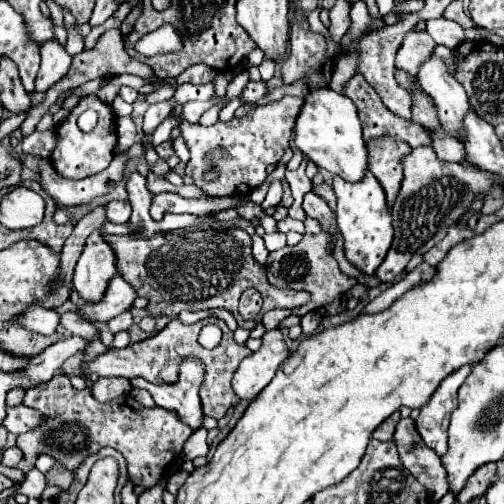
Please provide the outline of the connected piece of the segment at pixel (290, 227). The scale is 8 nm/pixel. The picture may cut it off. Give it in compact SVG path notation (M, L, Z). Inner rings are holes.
M288 216L288 218L284 218L284 220L280 220L280 222L278 222L278 230L280 230L280 232L284 232L284 234L288 234L288 232L304 234L304 224Z

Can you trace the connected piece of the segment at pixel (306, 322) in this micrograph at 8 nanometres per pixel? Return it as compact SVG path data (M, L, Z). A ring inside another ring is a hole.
M309 312L301 318L300 325L302 327L302 333L305 336L311 336L314 334L318 328L320 321L322 320L321 316L313 314L317 313Z

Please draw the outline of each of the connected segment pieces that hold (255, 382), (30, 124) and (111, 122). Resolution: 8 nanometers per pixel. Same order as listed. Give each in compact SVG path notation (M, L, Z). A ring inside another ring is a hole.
M278 328L268 330L262 336L262 346L258 352L250 354L240 362L232 378L232 388L242 400L252 400L258 392L270 384L278 366L288 358L288 346Z
M108 30L108 32L104 32L104 34L100 36L98 44L96 44L92 50L84 50L84 52L80 52L80 54L76 54L76 56L72 58L72 68L70 68L66 80L62 80L62 82L58 82L54 88L50 88L50 90L46 92L46 100L40 102L38 106L34 106L34 108L28 112L26 120L24 120L22 126L20 126L22 136L28 136L28 134L32 134L32 132L36 130L36 124L38 124L38 120L42 118L42 112L46 112L46 110L56 102L56 98L58 98L62 92L70 90L70 88L78 88L78 86L82 86L84 82L102 78L102 76L106 76L106 74L134 74L134 76L140 76L140 78L148 80L148 82L152 82L152 84L156 84L156 86L162 86L162 84L180 86L180 84L182 84L178 78L166 78L164 82L162 82L160 78L156 78L156 76L154 76L154 70L152 70L148 64L142 64L142 62L134 60L134 58L124 50L120 30Z
M86 96L80 100L80 104L70 112L70 116L56 128L58 134L58 146L52 152L52 166L60 172L60 176L64 178L88 178L94 176L98 172L102 172L114 158L114 146L116 146L116 118L114 118L114 110L112 106L104 104L102 100L98 100L96 96ZM94 108L98 112L98 124L92 132L84 134L80 132L80 128L76 126L76 118L88 110Z

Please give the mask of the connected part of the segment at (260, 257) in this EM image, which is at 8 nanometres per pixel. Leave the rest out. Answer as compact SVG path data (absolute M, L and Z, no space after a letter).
M256 233L252 235L252 254L257 262L268 266L268 250L264 246L264 240Z

